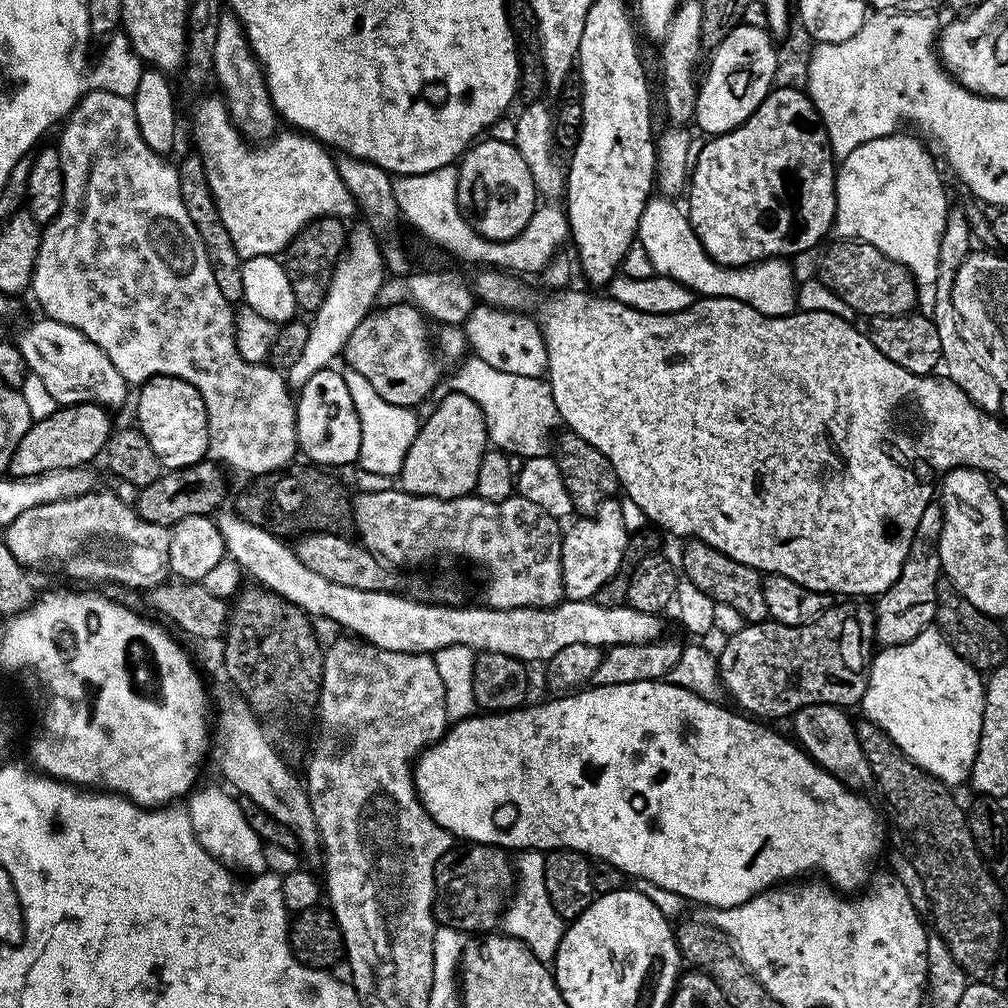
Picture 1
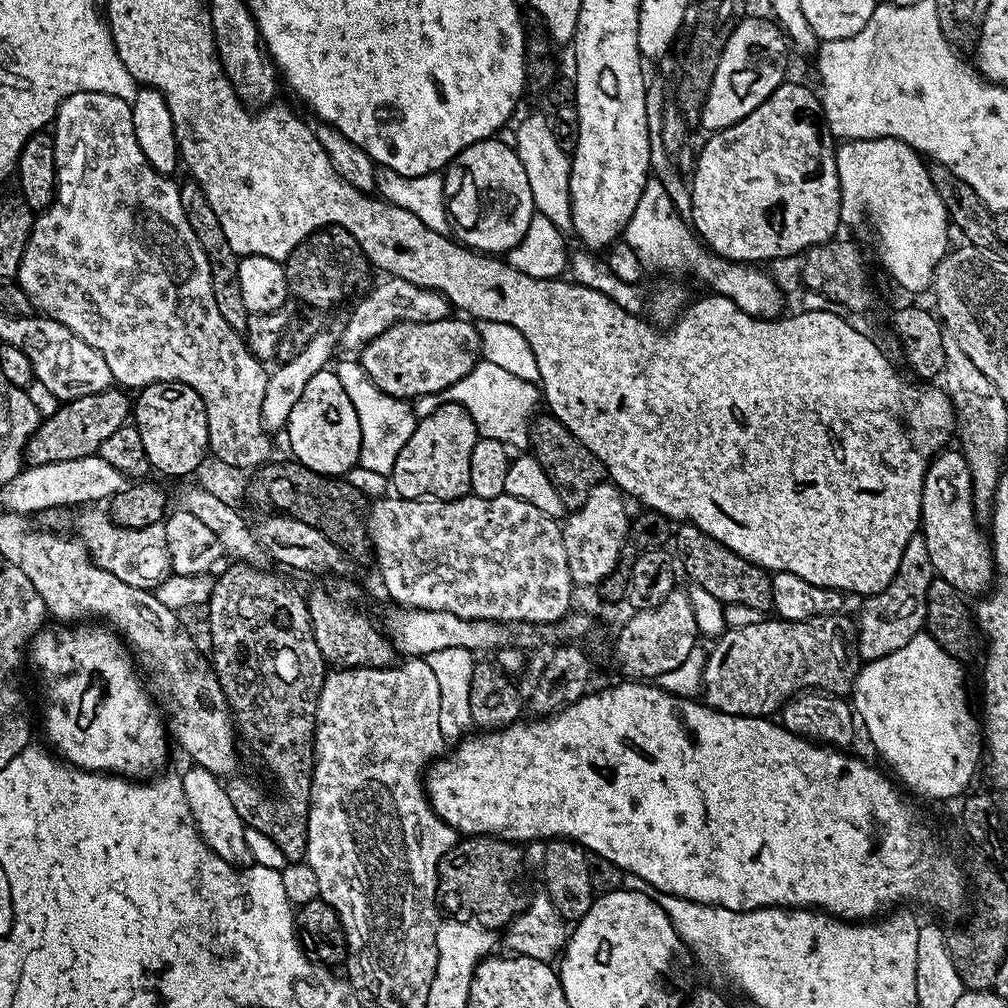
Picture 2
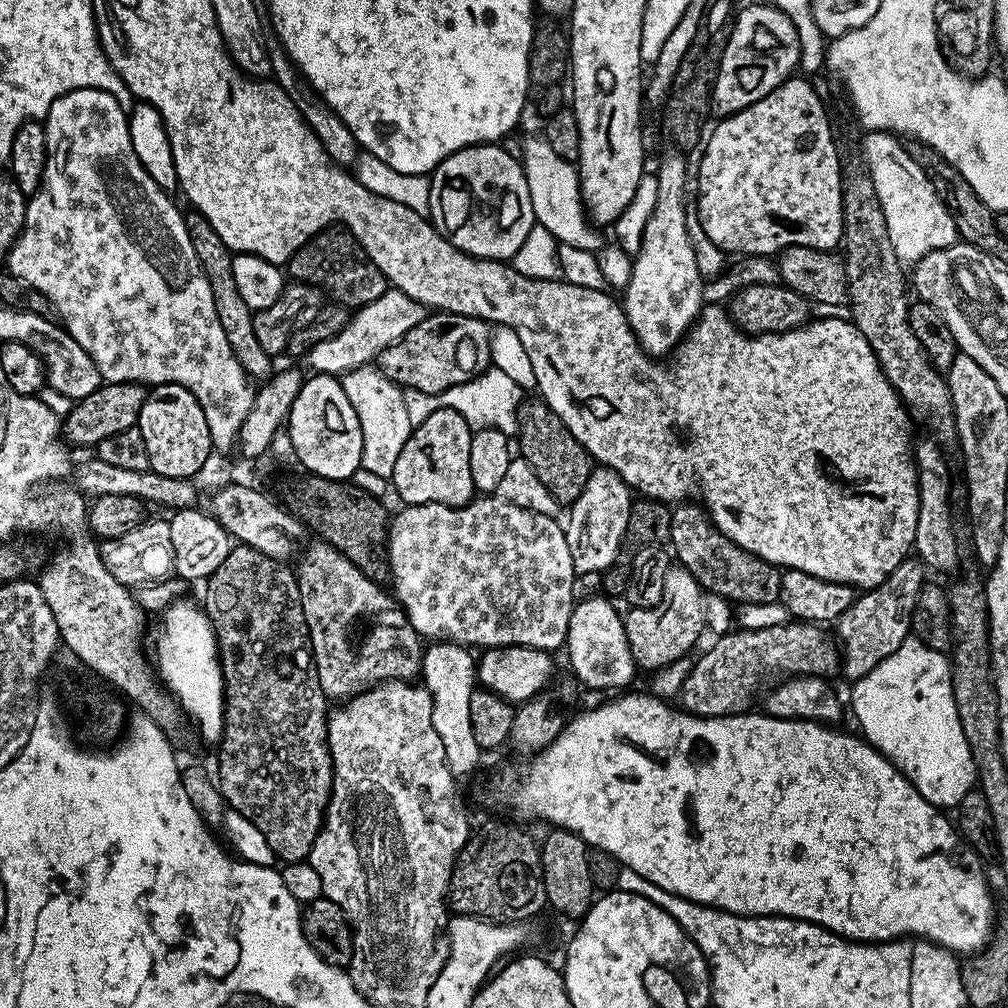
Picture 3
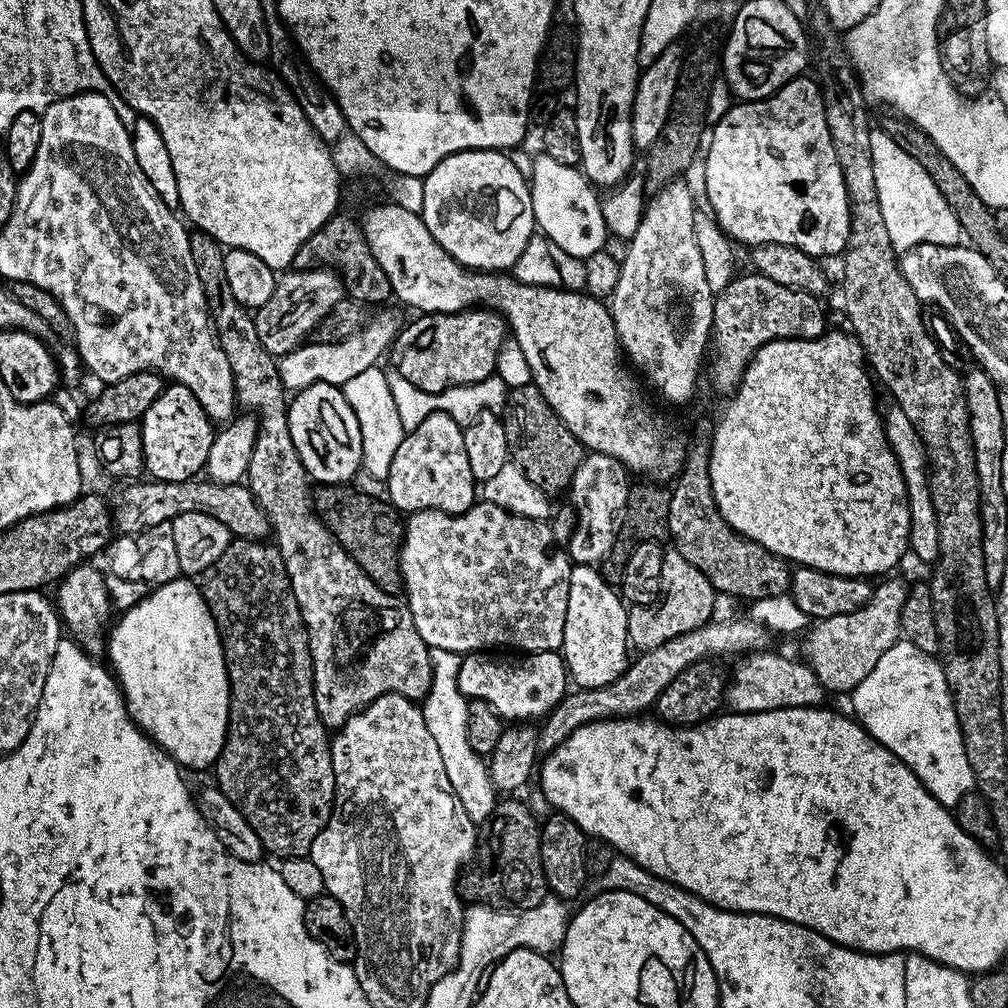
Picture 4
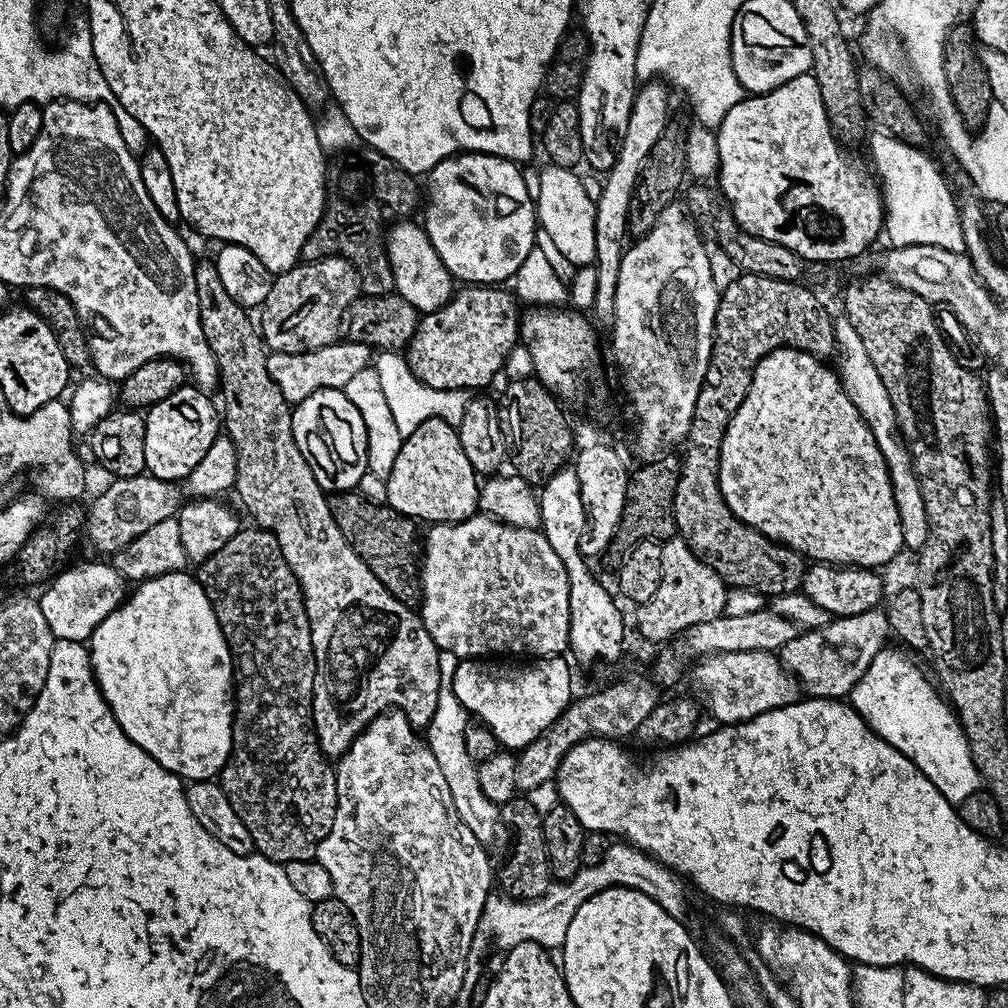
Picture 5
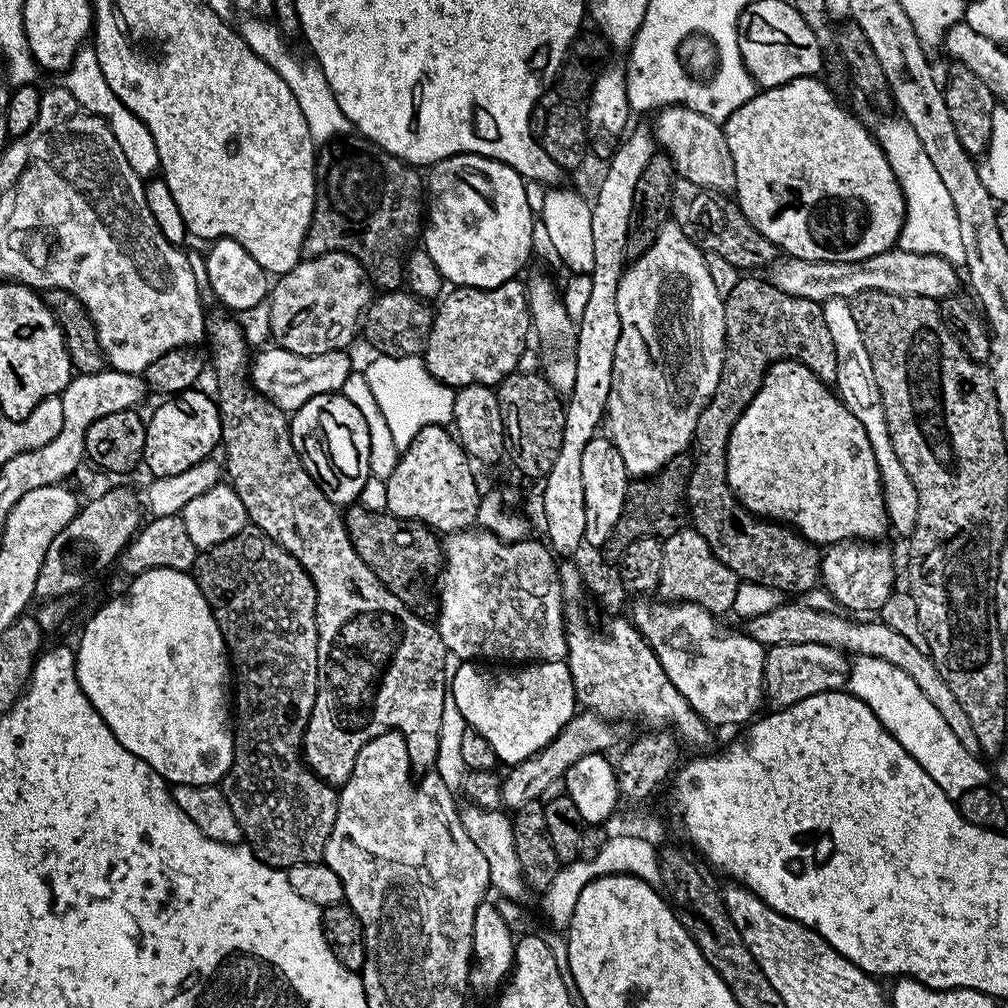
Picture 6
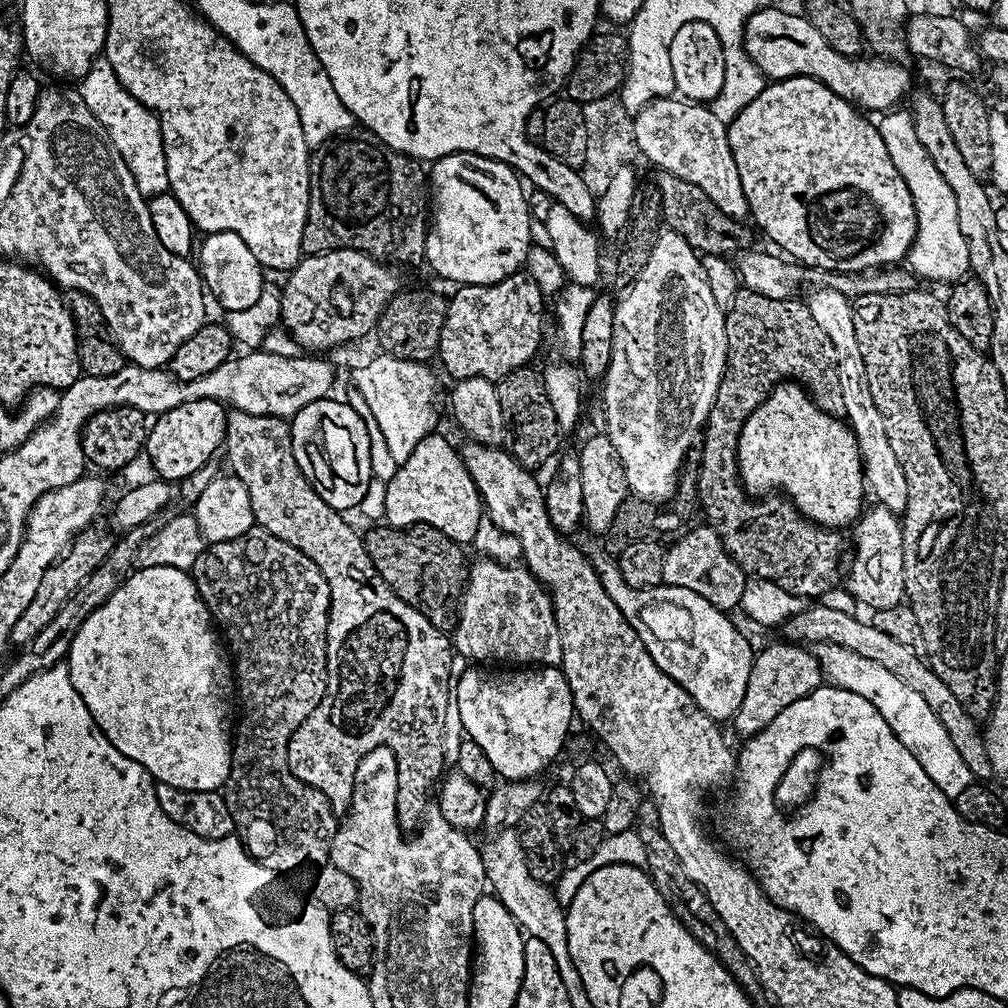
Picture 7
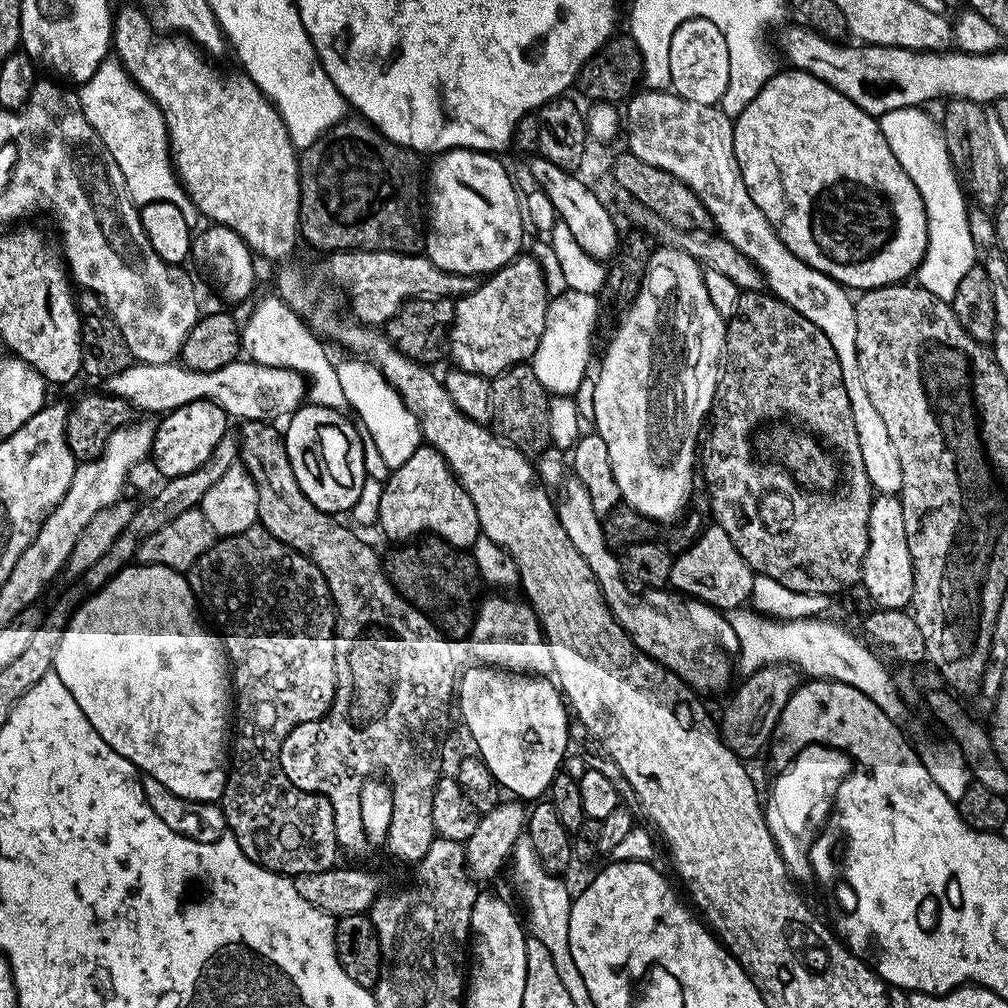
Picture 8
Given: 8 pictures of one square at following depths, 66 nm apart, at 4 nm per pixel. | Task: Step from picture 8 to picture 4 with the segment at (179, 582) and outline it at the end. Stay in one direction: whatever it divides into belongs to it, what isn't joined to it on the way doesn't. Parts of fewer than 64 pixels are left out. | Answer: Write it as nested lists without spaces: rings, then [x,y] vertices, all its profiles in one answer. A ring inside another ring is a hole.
[[[177,578],[165,584],[155,585],[144,600],[125,611],[116,625],[111,625],[110,635],[106,640],[106,660],[108,658],[109,661],[107,660],[107,663],[116,677],[116,683],[119,684],[120,691],[124,693],[124,703],[128,706],[128,712],[132,715],[133,722],[147,736],[151,736],[152,741],[164,752],[168,753],[184,770],[189,770],[188,768],[211,769],[215,765],[216,759],[222,754],[224,740],[228,737],[228,667],[224,661],[220,632],[216,629],[216,623],[210,614],[208,603],[204,600],[203,591],[197,585],[195,588],[192,584],[195,583],[191,579]]]

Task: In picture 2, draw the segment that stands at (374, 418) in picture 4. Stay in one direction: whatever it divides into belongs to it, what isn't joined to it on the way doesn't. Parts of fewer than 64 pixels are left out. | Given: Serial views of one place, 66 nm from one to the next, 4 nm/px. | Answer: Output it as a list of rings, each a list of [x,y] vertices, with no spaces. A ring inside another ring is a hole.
[[[359,359],[344,360],[334,368],[336,376],[342,382],[342,390],[346,390],[350,402],[354,402],[354,410],[358,414],[360,427],[360,458],[358,464],[366,470],[377,471],[391,477],[394,462],[398,462],[398,454],[402,454],[402,446],[414,434],[418,419],[413,405],[406,400],[399,400],[374,386],[372,379],[366,374]]]

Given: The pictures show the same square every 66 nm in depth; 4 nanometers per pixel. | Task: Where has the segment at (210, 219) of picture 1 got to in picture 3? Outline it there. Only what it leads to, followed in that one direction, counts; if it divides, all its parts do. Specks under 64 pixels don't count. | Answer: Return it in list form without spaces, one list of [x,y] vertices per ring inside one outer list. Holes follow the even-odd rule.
[[[185,211],[184,221],[190,234],[190,243],[194,245],[194,254],[198,254],[198,262],[206,274],[206,282],[210,282],[210,294],[214,294],[214,310],[218,310],[218,322],[222,322],[222,330],[226,330],[226,342],[230,342],[230,350],[234,350],[238,362],[249,377],[267,377],[273,371],[274,360],[266,354],[266,350],[262,350],[258,338],[254,338],[254,313],[250,306],[246,306],[242,294],[238,291],[238,285],[234,282],[233,252],[228,249],[226,242],[222,242],[222,238],[218,238],[214,226],[210,226],[210,222],[206,222],[200,212]]]

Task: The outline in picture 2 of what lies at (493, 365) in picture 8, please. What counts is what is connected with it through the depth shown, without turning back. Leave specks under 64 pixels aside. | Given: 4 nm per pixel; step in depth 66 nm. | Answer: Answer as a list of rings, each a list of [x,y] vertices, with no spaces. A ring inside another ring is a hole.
[[[449,318],[438,322],[405,322],[404,324],[390,326],[382,334],[378,334],[378,338],[374,338],[370,343],[359,349],[360,364],[374,382],[374,386],[378,386],[378,390],[382,390],[399,400],[412,402],[422,396],[446,391],[459,379],[470,374],[477,361],[481,359],[477,325],[471,319],[460,319],[464,320]]]

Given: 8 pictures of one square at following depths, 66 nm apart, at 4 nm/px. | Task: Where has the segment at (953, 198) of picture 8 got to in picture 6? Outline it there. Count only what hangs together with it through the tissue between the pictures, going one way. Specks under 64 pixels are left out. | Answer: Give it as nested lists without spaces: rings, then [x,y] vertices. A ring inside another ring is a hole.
[[[903,118],[895,119],[882,121],[874,128],[874,135],[886,154],[904,195],[904,225],[898,246],[907,252],[941,256],[951,264],[963,265],[966,249],[962,247],[962,233],[958,231],[958,214],[954,214],[950,190],[946,190],[942,178],[938,178],[938,170],[934,170],[934,162],[930,162],[926,150],[922,150],[918,134],[914,134],[914,130]]]

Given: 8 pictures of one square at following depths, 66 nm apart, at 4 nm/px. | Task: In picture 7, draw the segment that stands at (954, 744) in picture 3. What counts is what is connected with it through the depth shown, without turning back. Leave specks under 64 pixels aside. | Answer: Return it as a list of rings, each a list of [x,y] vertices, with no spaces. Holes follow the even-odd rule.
[[[821,644],[815,649],[816,658],[820,662],[823,675],[829,685],[850,690],[854,694],[862,694],[866,702],[870,702],[886,718],[886,726],[894,730],[898,742],[918,758],[922,770],[930,774],[934,786],[942,790],[949,798],[955,798],[974,782],[966,762],[962,762],[958,750],[954,750],[954,742],[950,742],[950,734],[946,734],[946,726],[938,722],[938,714],[926,706],[926,698],[918,694],[918,690],[910,690],[902,678],[894,678],[890,670],[878,666],[878,662],[870,662],[870,658],[862,658],[862,654],[854,654],[854,650],[846,650],[842,646]]]

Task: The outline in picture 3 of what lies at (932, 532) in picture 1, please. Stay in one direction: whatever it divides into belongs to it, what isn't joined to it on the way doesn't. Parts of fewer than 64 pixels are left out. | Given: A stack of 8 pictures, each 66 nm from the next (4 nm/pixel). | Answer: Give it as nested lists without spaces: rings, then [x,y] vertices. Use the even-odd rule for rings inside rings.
[[[919,559],[903,560],[877,588],[867,589],[857,595],[856,602],[842,614],[838,621],[838,643],[842,653],[842,672],[849,676],[849,681],[855,682],[870,674],[882,658],[894,654],[904,640],[909,639],[912,632],[912,615],[914,606],[923,590],[926,577],[925,565]]]

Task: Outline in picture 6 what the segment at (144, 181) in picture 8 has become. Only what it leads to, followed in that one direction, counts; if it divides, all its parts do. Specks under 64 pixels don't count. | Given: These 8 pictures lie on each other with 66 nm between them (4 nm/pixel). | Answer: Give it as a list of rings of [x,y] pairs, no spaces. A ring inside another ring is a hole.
[[[84,46],[76,53],[73,58],[72,66],[65,71],[62,76],[63,87],[72,91],[74,98],[85,108],[87,112],[95,112],[102,116],[104,121],[110,126],[114,138],[118,138],[118,146],[122,146],[122,154],[126,154],[126,162],[141,178],[152,178],[157,175],[160,167],[158,158],[158,146],[154,146],[154,138],[150,134],[148,127],[140,121],[106,86],[106,78],[102,78],[102,66],[98,66],[98,54],[95,47]]]

